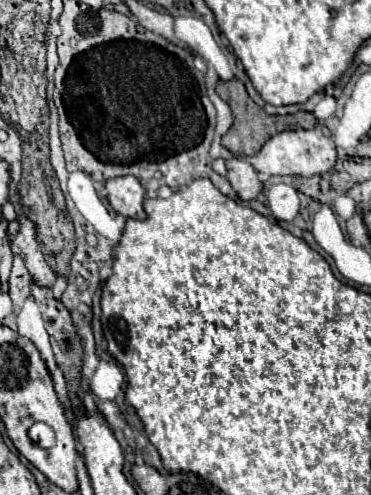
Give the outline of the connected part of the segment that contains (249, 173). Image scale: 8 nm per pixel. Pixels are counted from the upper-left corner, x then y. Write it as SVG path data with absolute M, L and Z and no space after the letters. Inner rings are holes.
M232 157L226 161L226 167L228 167L228 181L232 183L232 187L236 189L236 193L240 195L242 201L250 201L250 199L256 199L258 193L262 191L262 181L258 179L258 173L256 169L244 161L244 159L238 159L238 157Z

